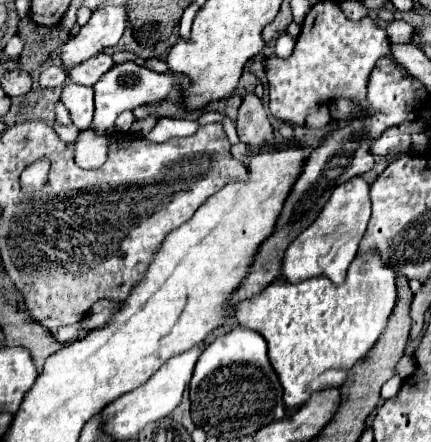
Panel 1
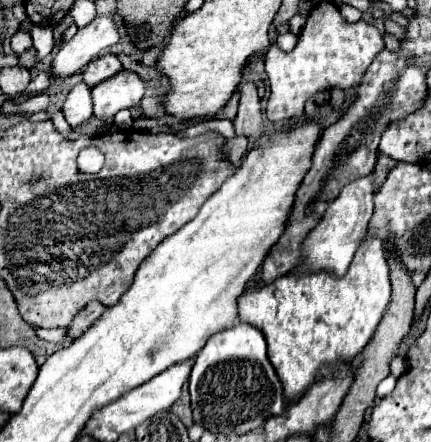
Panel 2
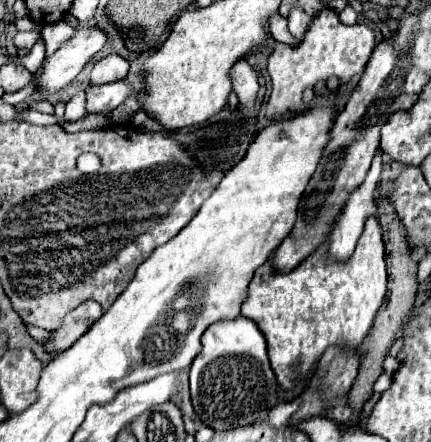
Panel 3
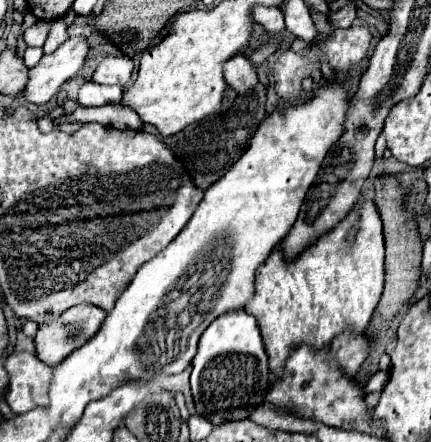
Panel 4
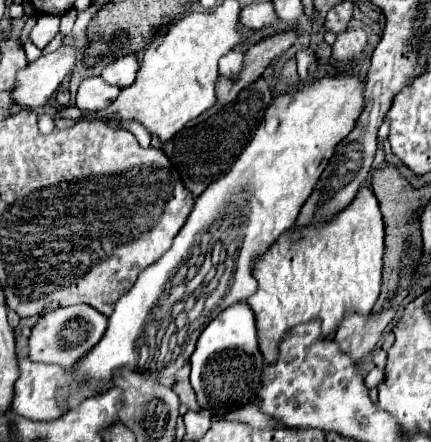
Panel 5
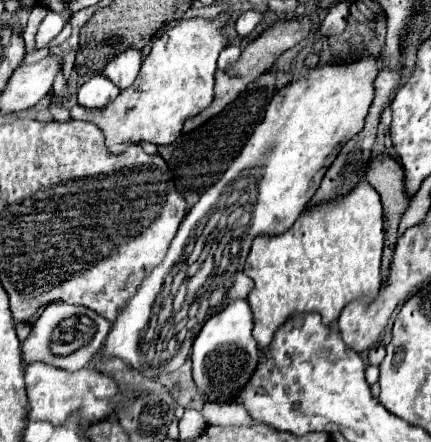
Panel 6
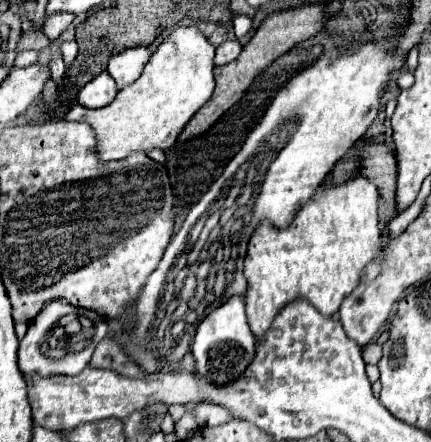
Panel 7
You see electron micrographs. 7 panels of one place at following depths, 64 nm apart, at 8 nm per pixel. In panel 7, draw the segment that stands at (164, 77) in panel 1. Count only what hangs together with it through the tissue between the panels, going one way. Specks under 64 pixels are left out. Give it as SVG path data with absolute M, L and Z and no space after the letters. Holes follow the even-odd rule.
M102 72L80 90L78 104L86 108L102 108L108 106L116 98L116 94L118 94L116 82L108 72Z

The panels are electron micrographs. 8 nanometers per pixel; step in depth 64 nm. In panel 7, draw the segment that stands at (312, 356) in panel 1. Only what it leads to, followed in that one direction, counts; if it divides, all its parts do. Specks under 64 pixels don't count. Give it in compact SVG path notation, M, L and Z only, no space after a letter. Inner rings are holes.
M356 174L352 180L348 180L348 182L344 182L344 184L338 184L338 186L324 186L326 182L322 182L320 184L320 188L312 194L312 198L304 204L304 208L294 216L294 220L292 220L292 224L290 226L286 226L286 228L276 228L276 226L272 226L270 222L260 222L258 226L256 226L256 230L254 230L254 234L252 234L252 238L250 238L250 242L248 242L248 254L246 254L246 258L244 258L244 276L246 276L246 280L248 280L248 290L246 290L246 294L244 294L244 302L246 302L246 314L248 314L248 324L250 324L250 328L252 328L252 332L254 332L254 336L258 338L258 336L264 336L264 332L270 328L270 324L272 324L272 320L274 320L274 316L280 312L280 308L284 308L284 304L286 302L292 302L292 298L306 298L312 306L316 306L324 316L334 316L336 312L338 312L338 308L340 308L340 304L342 304L342 300L356 288L356 284L360 282L360 276L362 276L362 270L376 258L376 254L378 254L378 250L380 250L380 236L382 236L382 232L380 232L380 226L378 226L378 190L376 190L376 186L368 180L368 178L364 178L362 174Z

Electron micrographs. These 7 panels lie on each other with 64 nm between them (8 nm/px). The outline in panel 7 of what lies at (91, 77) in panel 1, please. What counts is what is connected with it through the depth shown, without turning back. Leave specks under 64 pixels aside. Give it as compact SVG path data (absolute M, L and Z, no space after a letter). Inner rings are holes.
M144 46L132 48L132 50L124 50L122 54L116 54L110 58L108 64L108 74L116 80L118 88L124 88L128 84L132 84L136 78L140 78L144 66L148 64L152 52Z

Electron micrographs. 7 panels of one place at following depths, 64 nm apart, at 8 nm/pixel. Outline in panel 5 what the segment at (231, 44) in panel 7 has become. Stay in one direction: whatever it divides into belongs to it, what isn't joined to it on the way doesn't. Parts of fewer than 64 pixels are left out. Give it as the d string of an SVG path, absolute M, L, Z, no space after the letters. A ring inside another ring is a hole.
M238 48L230 50L228 54L224 54L224 56L220 58L220 62L218 62L220 74L222 74L222 76L228 76L228 78L232 78L234 74L238 74L240 68L242 68L242 58L244 58L244 54L242 54Z

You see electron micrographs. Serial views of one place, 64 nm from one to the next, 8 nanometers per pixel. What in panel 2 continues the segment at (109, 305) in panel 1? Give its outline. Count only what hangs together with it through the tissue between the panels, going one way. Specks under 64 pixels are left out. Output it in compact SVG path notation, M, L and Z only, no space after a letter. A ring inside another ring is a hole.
M88 302L88 304L74 316L72 324L68 326L68 340L72 342L72 340L76 340L78 336L82 336L84 330L90 328L90 326L100 318L100 314L102 314L104 310L106 310L106 308L100 306L98 302Z

